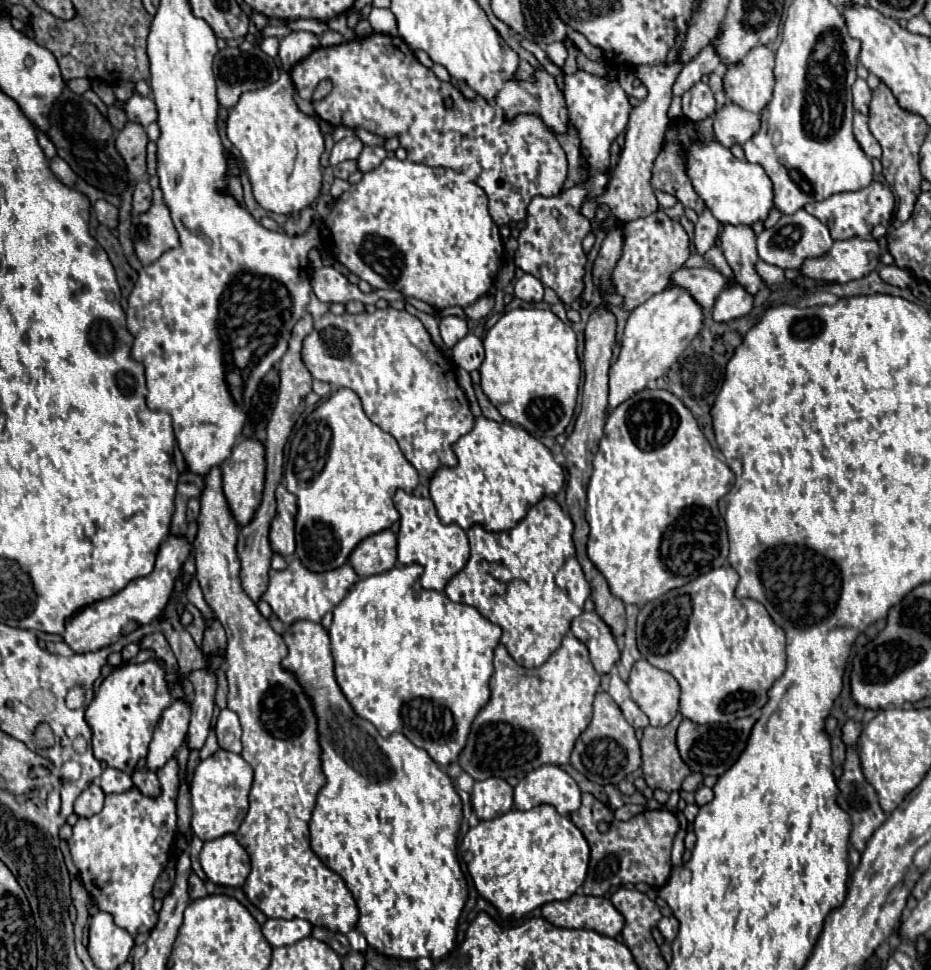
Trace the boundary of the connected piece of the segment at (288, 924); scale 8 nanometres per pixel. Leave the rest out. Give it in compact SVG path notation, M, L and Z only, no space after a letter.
M273 918L263 924L263 936L271 946L289 946L301 938L307 938L311 934L311 924L301 918L293 920L281 920Z

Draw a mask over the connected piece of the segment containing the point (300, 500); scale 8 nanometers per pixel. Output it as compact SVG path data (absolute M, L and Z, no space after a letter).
M339 388L323 404L319 404L303 422L301 436L291 442L291 452L285 464L285 486L297 496L295 516L295 554L301 564L311 572L329 572L347 564L349 554L365 538L391 528L399 520L399 512L393 504L393 494L403 488L412 493L419 484L417 470L407 462L397 446L397 440L373 424L363 408L359 396L349 388Z

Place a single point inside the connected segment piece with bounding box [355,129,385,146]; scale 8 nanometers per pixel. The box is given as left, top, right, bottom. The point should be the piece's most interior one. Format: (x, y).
(370, 139)

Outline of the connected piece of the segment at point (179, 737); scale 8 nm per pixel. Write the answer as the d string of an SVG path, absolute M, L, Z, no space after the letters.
M175 700L167 712L163 712L153 740L149 744L147 764L145 768L151 772L161 770L177 752L177 748L183 744L187 728L189 728L189 704L183 700Z

